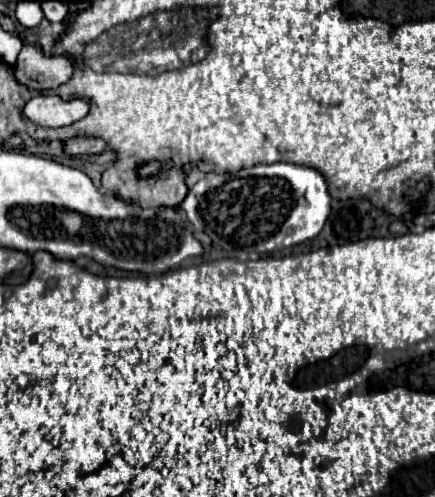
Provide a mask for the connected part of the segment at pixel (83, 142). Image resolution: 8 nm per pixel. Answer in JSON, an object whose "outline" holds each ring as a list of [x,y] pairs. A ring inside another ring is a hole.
{"outline":[[[75,137],[65,143],[65,153],[69,155],[95,155],[95,153],[103,153],[105,149],[107,145],[101,139],[93,139],[93,137]]]}

